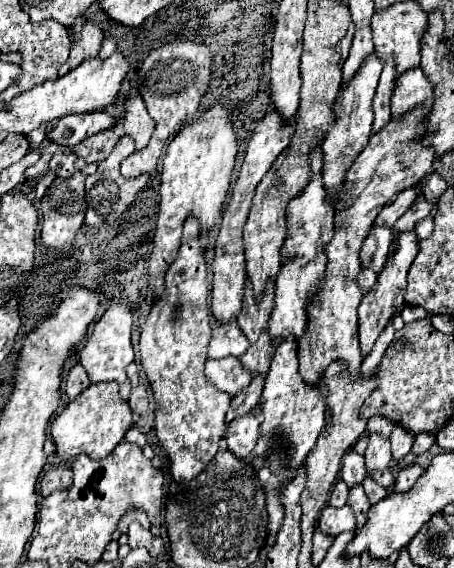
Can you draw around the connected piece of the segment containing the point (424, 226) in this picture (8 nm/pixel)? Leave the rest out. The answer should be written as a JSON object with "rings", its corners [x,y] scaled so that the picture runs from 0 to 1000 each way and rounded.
{"rings":[[[949,379],[925,387],[914,400],[914,410],[923,423],[943,419],[956,405],[956,387]]]}

